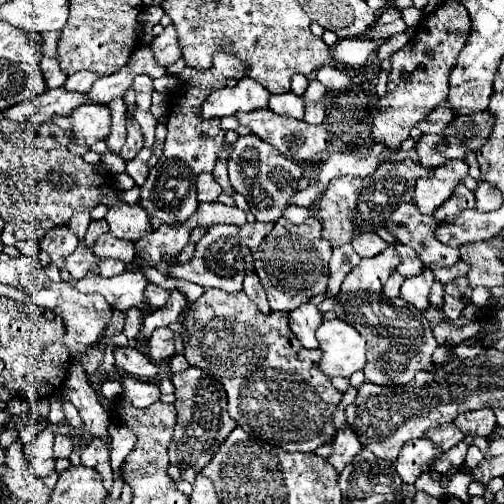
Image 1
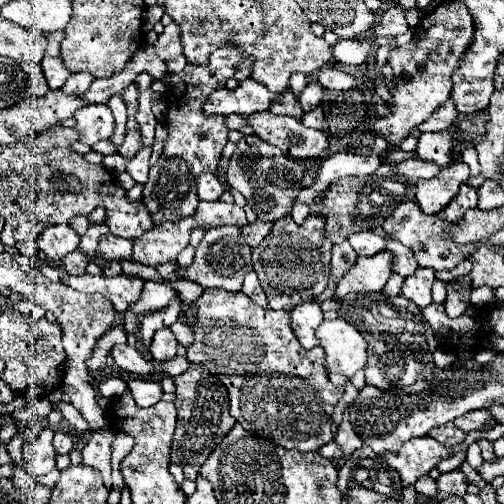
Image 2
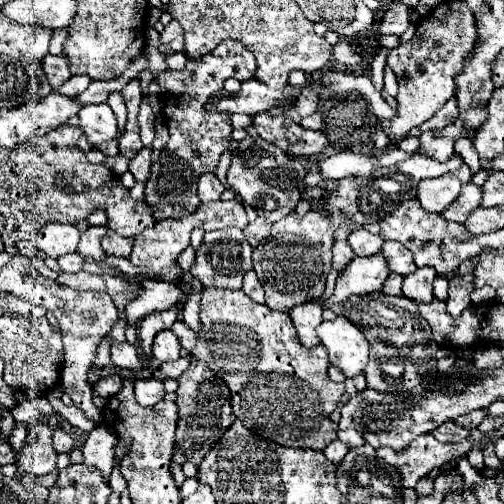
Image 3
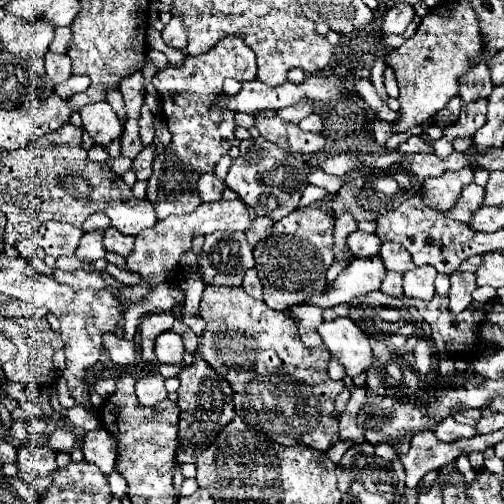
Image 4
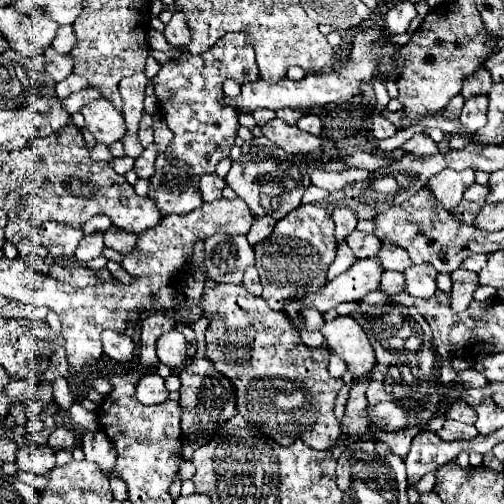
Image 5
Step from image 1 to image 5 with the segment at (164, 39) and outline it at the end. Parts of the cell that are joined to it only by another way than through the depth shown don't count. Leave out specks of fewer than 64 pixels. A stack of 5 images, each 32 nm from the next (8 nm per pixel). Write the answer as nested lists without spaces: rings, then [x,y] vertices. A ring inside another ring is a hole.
[[[176,12],[172,16],[172,20],[166,24],[164,38],[168,44],[172,44],[176,48],[188,46],[188,24],[186,24],[186,16],[182,16],[182,12]]]

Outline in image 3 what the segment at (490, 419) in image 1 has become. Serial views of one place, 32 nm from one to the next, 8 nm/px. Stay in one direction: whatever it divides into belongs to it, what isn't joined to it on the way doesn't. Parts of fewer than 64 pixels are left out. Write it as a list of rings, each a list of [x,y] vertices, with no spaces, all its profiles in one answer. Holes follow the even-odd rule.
[[[472,410],[472,412],[464,414],[464,416],[458,416],[454,422],[456,422],[458,426],[464,426],[464,428],[478,428],[480,422],[482,422],[486,416],[488,416],[486,410]]]

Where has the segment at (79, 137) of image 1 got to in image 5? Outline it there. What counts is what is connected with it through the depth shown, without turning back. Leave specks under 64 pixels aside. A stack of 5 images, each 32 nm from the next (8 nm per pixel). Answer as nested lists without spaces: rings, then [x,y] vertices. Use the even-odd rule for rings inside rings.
[[[100,98],[82,108],[82,116],[86,120],[86,128],[96,138],[96,142],[102,142],[106,146],[114,144],[116,140],[124,138],[124,116],[112,106],[110,100]]]

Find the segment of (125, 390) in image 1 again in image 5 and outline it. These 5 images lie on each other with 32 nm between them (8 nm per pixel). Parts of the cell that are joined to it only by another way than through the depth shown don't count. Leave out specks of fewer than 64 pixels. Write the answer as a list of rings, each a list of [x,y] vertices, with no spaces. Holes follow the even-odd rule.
[[[158,374],[142,376],[140,382],[136,384],[136,398],[146,406],[160,404],[160,402],[168,400],[168,390],[164,386],[164,378]]]

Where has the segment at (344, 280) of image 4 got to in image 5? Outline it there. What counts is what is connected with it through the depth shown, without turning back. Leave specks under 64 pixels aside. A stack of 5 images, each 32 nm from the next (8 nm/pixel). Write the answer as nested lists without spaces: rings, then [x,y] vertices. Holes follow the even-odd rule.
[[[378,258],[356,260],[346,272],[342,272],[332,282],[328,282],[320,292],[314,292],[312,296],[306,296],[304,300],[288,302],[284,306],[284,312],[288,314],[292,322],[296,322],[296,328],[300,328],[300,316],[296,316],[300,308],[314,306],[320,312],[326,312],[336,308],[342,302],[362,300],[368,292],[378,290],[382,274],[384,274],[384,268]]]

